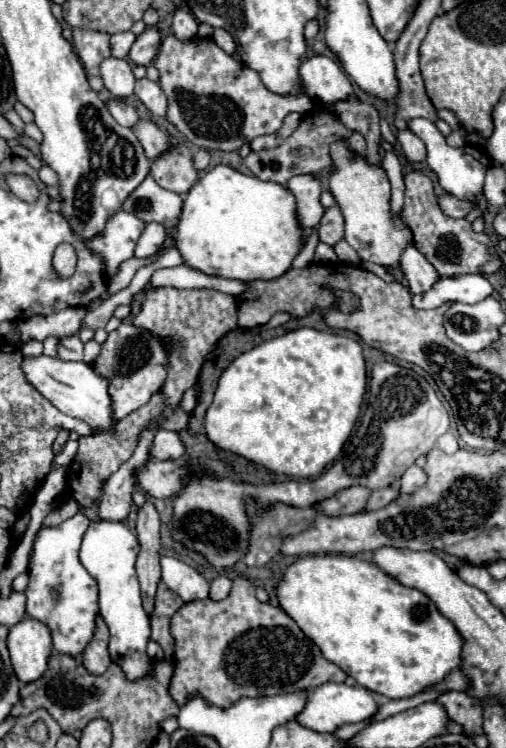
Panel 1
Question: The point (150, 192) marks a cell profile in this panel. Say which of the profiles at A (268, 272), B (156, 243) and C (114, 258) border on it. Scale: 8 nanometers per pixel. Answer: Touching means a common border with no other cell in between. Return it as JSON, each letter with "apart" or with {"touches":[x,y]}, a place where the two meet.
{"A":{"touches":[179,215]},"B":{"touches":[157,222]},"C":{"touches":[135,215]}}

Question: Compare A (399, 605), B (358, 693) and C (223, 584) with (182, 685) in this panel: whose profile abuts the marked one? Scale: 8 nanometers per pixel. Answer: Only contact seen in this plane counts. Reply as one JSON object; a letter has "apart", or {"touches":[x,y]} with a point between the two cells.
{"A":{"touches":[311,641]},"B":{"touches":[326,682]},"C":{"touches":[227,595]}}

